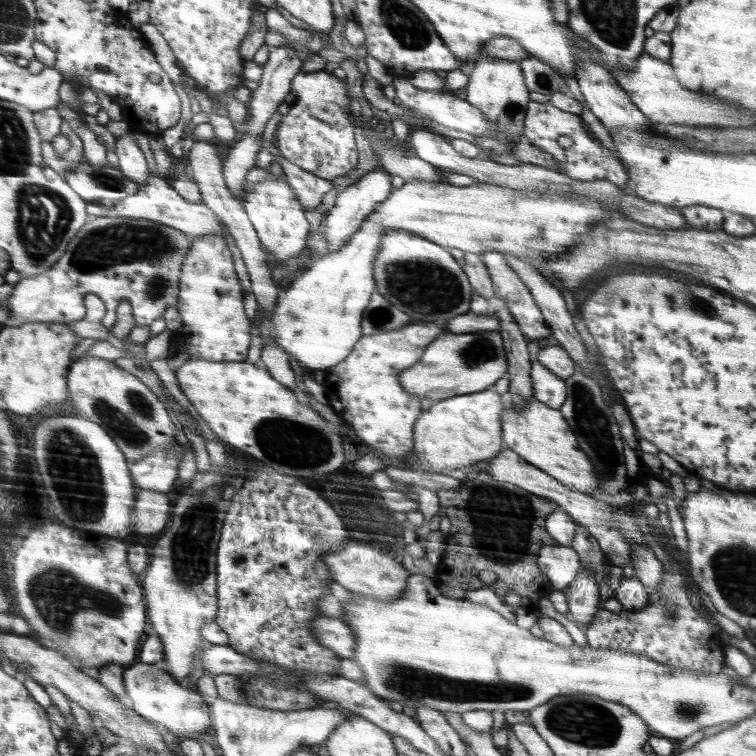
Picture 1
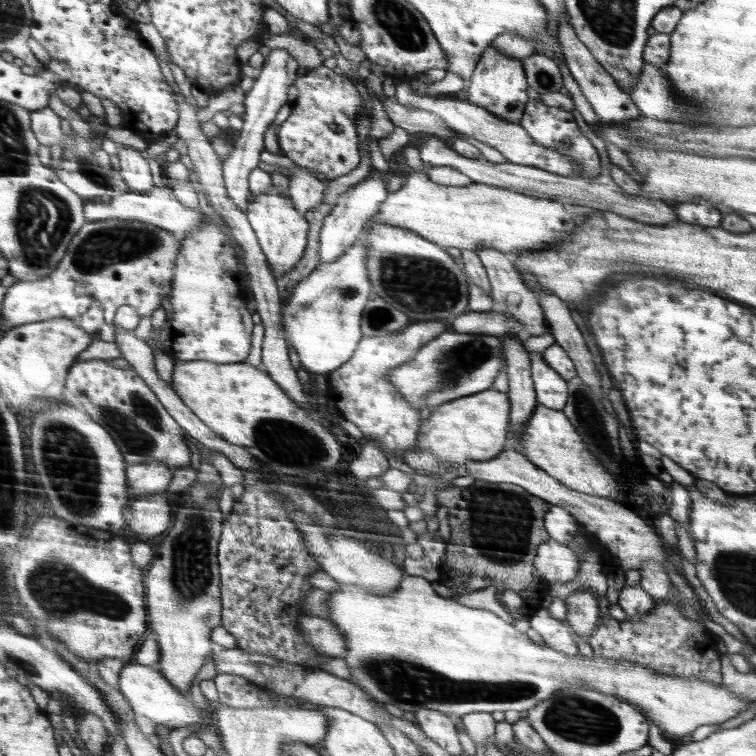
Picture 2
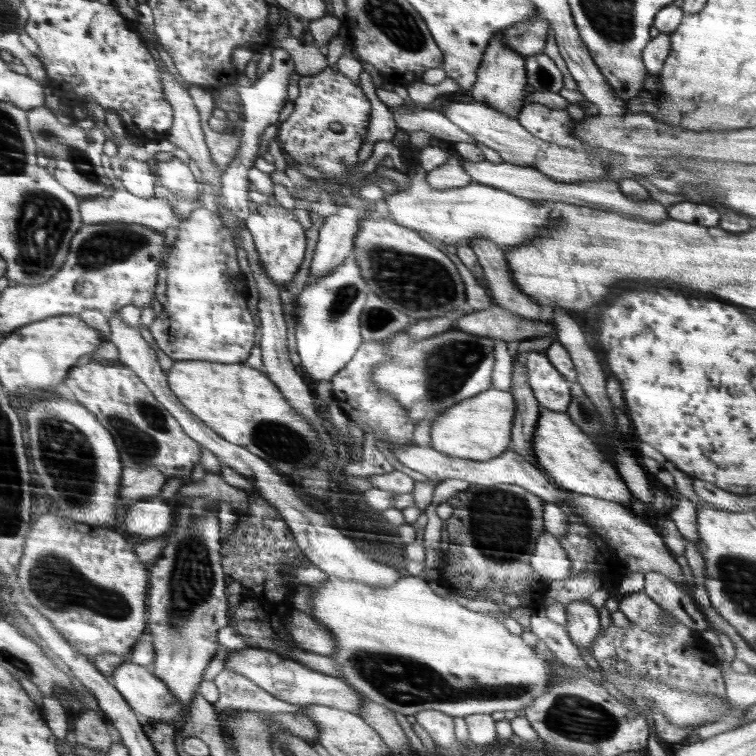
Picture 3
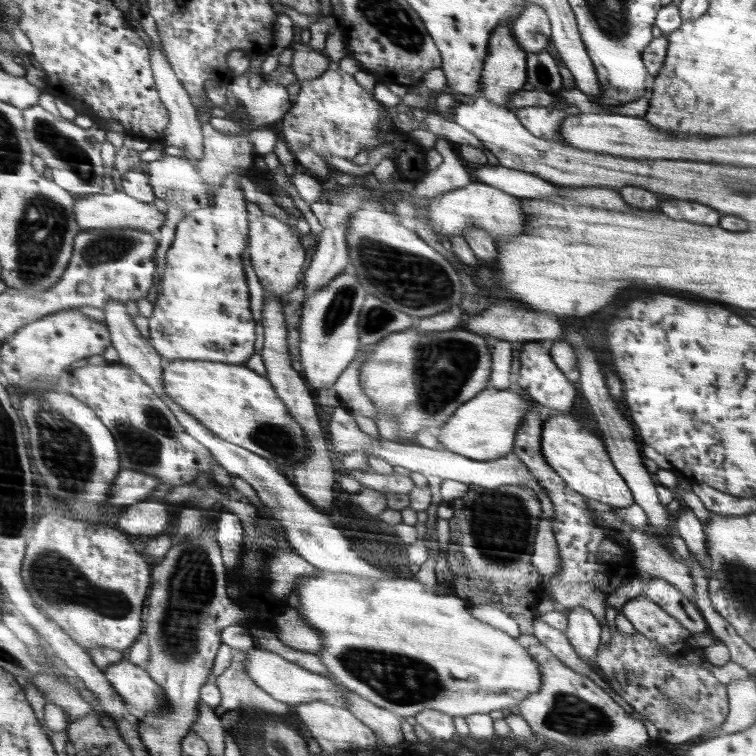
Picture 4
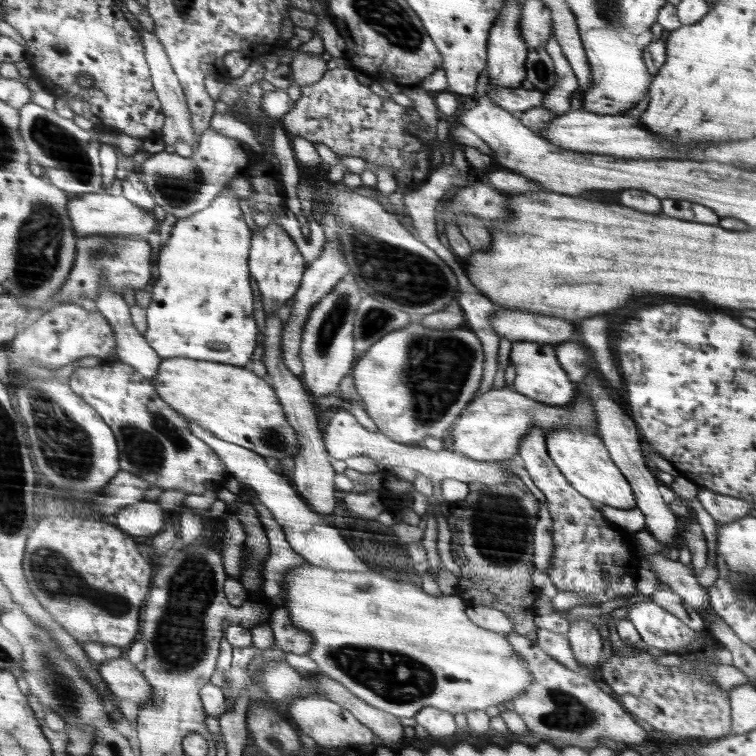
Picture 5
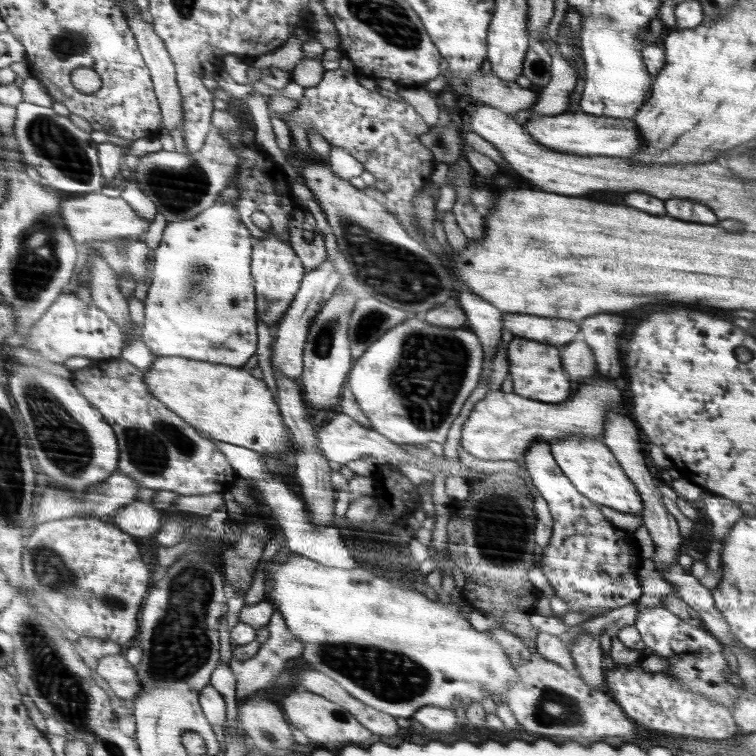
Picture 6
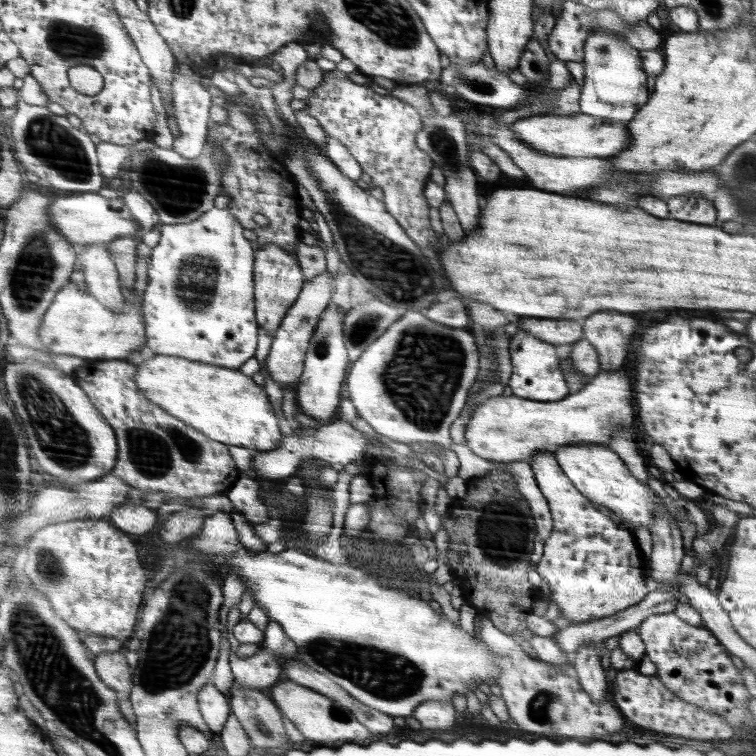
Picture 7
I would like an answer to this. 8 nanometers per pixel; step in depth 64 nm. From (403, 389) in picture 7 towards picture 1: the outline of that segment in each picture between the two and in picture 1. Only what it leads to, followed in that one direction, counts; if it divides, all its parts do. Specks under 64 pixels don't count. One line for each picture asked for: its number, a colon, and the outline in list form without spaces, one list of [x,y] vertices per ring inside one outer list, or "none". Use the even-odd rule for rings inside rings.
1: [[[479,330],[475,334],[449,334],[443,332],[435,344],[431,344],[419,362],[419,366],[409,368],[401,376],[401,384],[421,398],[427,396],[433,404],[475,392],[485,392],[493,388],[499,378],[507,372],[507,350],[503,348],[501,334],[497,330]]]
2: [[[449,330],[443,336],[437,336],[437,340],[431,344],[425,344],[419,350],[419,356],[415,356],[415,362],[395,368],[391,372],[391,382],[407,396],[415,408],[431,406],[431,410],[435,410],[437,406],[443,406],[451,400],[491,390],[495,376],[503,368],[501,354],[503,348],[499,336],[459,334]]]
3: [[[451,330],[421,342],[411,342],[407,334],[397,334],[389,338],[389,342],[393,360],[377,368],[375,382],[389,390],[403,406],[407,406],[411,418],[417,422],[423,418],[433,422],[447,412],[447,408],[491,390],[495,340],[489,336]]]
4: [[[409,328],[381,340],[373,358],[363,366],[363,388],[379,408],[395,412],[401,426],[383,414],[377,422],[379,436],[415,442],[413,436],[421,428],[435,432],[447,424],[463,404],[487,390],[491,382],[491,350],[491,342],[485,336],[467,328],[433,334],[419,334]]]
5: [[[417,324],[401,328],[397,332],[389,332],[383,340],[379,340],[365,358],[359,358],[355,364],[355,386],[359,394],[367,402],[367,414],[377,424],[379,432],[393,438],[399,444],[423,444],[425,436],[433,436],[437,440],[445,440],[447,430],[453,428],[455,420],[463,414],[463,410],[477,398],[477,390],[481,390],[483,374],[487,368],[487,354],[483,340],[473,330],[429,330]]]
6: [[[409,318],[407,324],[399,324],[389,330],[377,344],[373,344],[357,362],[349,376],[349,388],[355,394],[363,414],[371,420],[373,430],[379,430],[397,444],[425,446],[435,440],[441,446],[449,436],[449,428],[457,416],[461,416],[467,398],[481,382],[485,368],[485,348],[481,338],[471,330],[431,326],[419,318]]]

